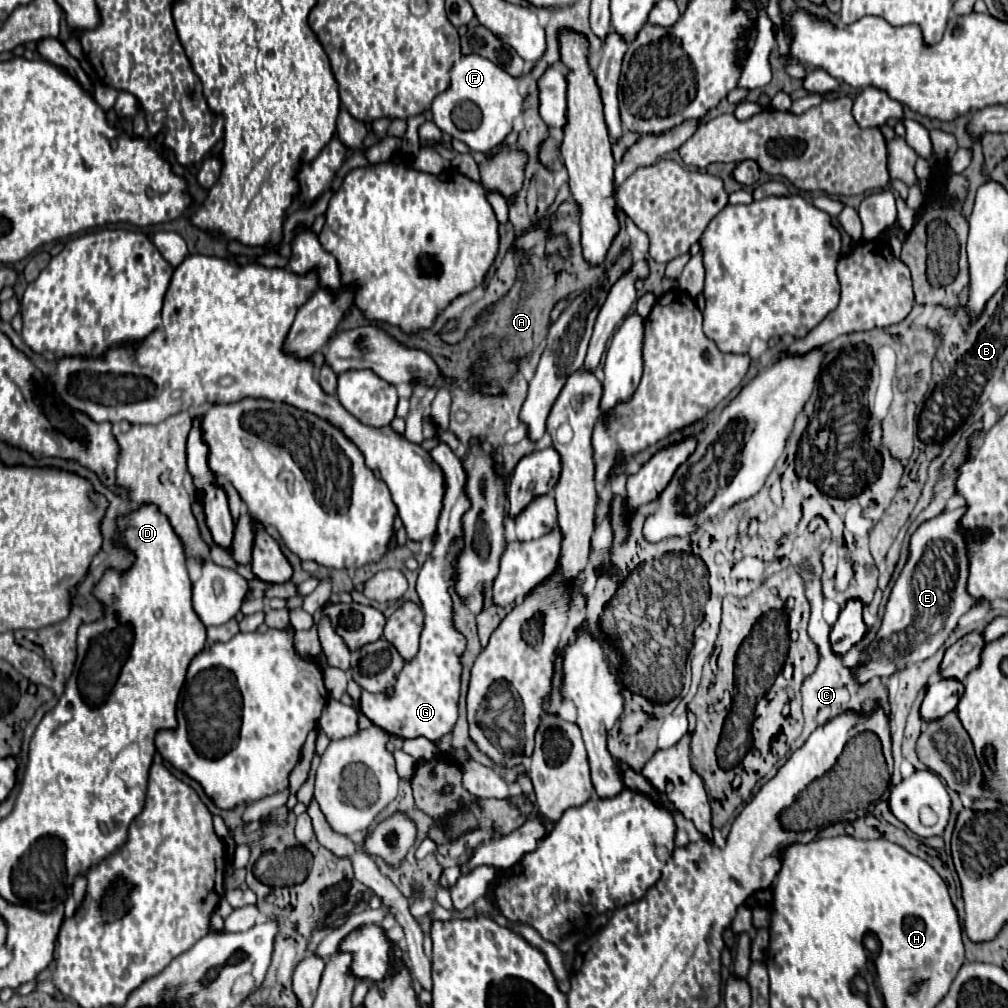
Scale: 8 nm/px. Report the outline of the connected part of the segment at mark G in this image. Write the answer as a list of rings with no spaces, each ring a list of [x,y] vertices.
[[[438,442],[430,450],[432,460],[444,470],[444,478],[448,482],[448,494],[444,496],[444,510],[438,522],[438,534],[434,538],[434,550],[426,564],[418,572],[416,590],[422,600],[424,610],[424,630],[420,638],[420,652],[408,662],[400,678],[396,682],[396,690],[392,698],[384,698],[384,694],[368,694],[362,692],[360,708],[362,712],[380,728],[390,734],[402,738],[426,736],[436,742],[442,734],[450,732],[458,718],[458,696],[460,696],[460,656],[466,648],[466,640],[452,626],[452,550],[456,550],[456,542],[460,542],[460,518],[464,510],[468,510],[468,498],[464,494],[466,472],[456,454],[448,448],[448,444]]]

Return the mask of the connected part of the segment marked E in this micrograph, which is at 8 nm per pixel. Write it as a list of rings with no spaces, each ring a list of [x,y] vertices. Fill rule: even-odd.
[[[960,506],[952,512],[940,514],[924,522],[910,540],[910,558],[904,566],[900,578],[892,588],[892,596],[886,604],[886,614],[882,628],[876,634],[874,642],[866,650],[866,662],[856,666],[860,670],[860,682],[870,682],[892,674],[896,666],[908,662],[920,662],[936,654],[936,650],[946,642],[946,638],[958,626],[958,620],[982,600],[968,594],[968,544],[984,536],[984,530],[974,530],[972,536],[968,530],[960,528],[960,520],[966,514],[966,506]],[[942,566],[946,572],[942,574]]]

